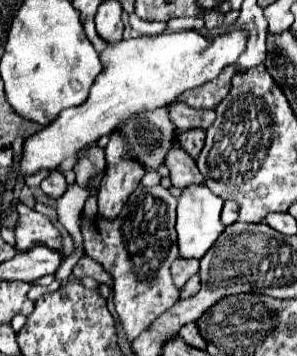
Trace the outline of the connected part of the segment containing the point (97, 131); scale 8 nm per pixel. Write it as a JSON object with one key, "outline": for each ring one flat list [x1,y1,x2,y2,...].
{"outline":[[185,30,175,34,165,32,153,38,129,38,119,44,107,46,101,52,105,70,95,80,89,98,81,106,63,110,57,120,41,130,41,134,25,142,21,176,33,174,39,168,59,168,65,158,77,156,81,148,113,132,121,122,125,122,125,118,129,118,129,114,139,114,141,110,155,110,173,104,185,90,215,80,225,66,237,62,243,50,245,32,241,30,219,36,213,42,209,42,195,30]]}

